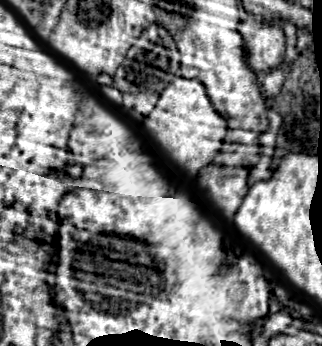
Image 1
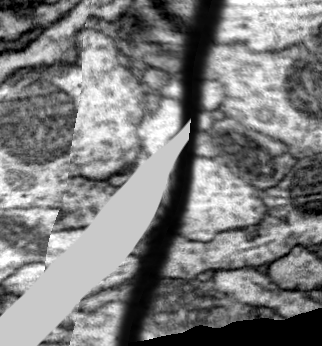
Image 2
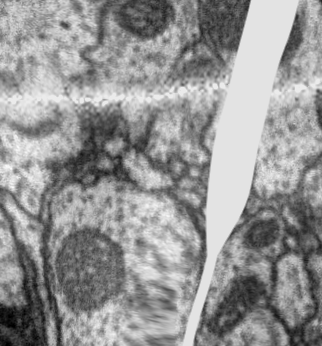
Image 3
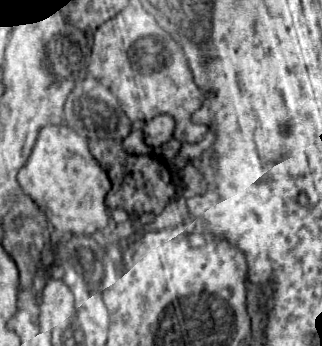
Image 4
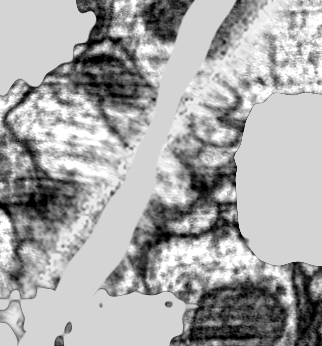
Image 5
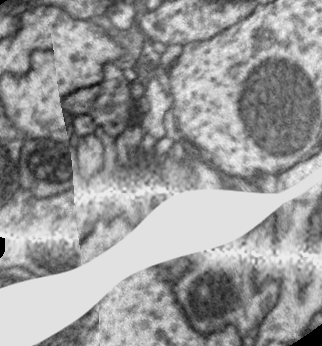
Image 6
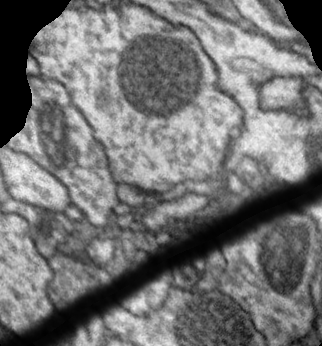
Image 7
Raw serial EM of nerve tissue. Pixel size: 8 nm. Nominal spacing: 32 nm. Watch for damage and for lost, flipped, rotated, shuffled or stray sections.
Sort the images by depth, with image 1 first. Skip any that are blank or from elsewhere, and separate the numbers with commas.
1, 4, 5, 3, 2, 6, 7

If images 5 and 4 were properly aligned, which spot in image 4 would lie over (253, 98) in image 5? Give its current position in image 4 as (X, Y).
(217, 91)

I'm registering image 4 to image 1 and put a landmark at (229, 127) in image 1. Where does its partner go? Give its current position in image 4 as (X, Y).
(16, 178)

